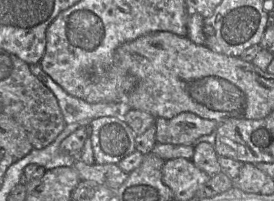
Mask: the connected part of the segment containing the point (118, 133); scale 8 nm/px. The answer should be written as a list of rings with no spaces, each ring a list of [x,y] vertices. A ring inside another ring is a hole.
[[[104,116],[90,120],[82,162],[118,164],[135,151],[135,134],[120,116]]]

